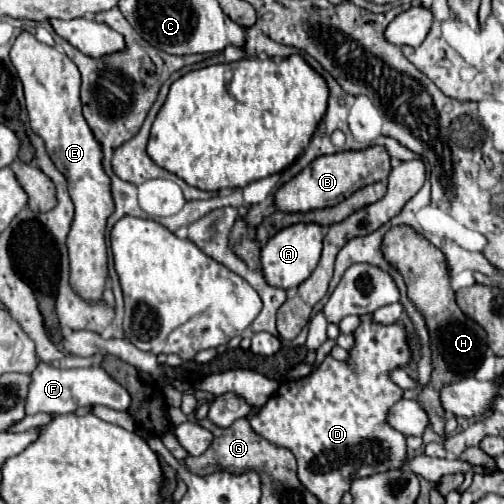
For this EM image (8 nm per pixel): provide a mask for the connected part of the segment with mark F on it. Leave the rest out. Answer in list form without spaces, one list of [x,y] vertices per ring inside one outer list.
[[[38,363],[38,367],[30,373],[32,383],[28,385],[26,399],[26,415],[34,413],[72,413],[78,407],[86,405],[104,405],[116,411],[126,411],[130,405],[128,391],[118,385],[102,367],[86,367],[86,369],[58,369],[50,363]]]

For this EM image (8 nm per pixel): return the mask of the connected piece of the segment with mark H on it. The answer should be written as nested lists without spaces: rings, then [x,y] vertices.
[[[400,225],[400,227],[388,229],[388,233],[382,237],[380,251],[384,259],[400,271],[406,283],[408,299],[412,301],[416,311],[426,321],[430,341],[432,341],[432,377],[430,377],[430,383],[420,391],[416,401],[420,403],[420,407],[424,407],[424,411],[428,411],[432,429],[442,435],[444,433],[444,417],[442,417],[444,409],[440,407],[438,393],[446,383],[472,377],[476,373],[476,367],[480,367],[484,353],[486,353],[486,335],[456,305],[454,291],[450,285],[450,277],[448,277],[446,259],[440,253],[440,249],[436,249],[430,241],[420,237],[412,227]]]

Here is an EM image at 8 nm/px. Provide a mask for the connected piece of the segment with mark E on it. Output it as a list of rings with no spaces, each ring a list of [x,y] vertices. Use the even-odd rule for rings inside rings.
[[[22,31],[10,59],[24,87],[30,127],[42,137],[46,153],[68,181],[68,193],[74,203],[74,221],[66,239],[70,255],[70,287],[84,301],[100,301],[108,277],[108,253],[104,243],[106,219],[114,211],[110,179],[102,169],[102,147],[94,139],[80,111],[80,73],[78,67],[56,47],[40,43],[32,33]]]

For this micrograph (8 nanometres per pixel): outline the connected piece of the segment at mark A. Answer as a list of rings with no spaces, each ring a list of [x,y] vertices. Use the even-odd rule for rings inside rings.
[[[298,223],[298,225],[286,227],[280,233],[276,233],[262,247],[262,253],[260,253],[260,267],[262,267],[262,275],[264,275],[266,283],[272,287],[290,291],[290,289],[296,289],[302,281],[306,281],[320,261],[322,237],[324,237],[324,231],[316,223],[308,223],[308,225]]]

